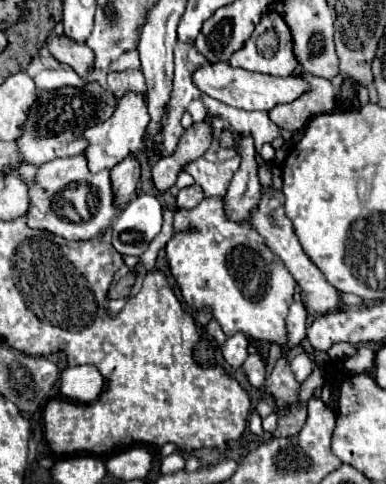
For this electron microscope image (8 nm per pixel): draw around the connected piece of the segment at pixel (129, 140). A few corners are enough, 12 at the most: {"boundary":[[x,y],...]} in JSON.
{"boundary":[[127,91],[111,119],[87,127],[89,171],[145,149],[147,95]]}

